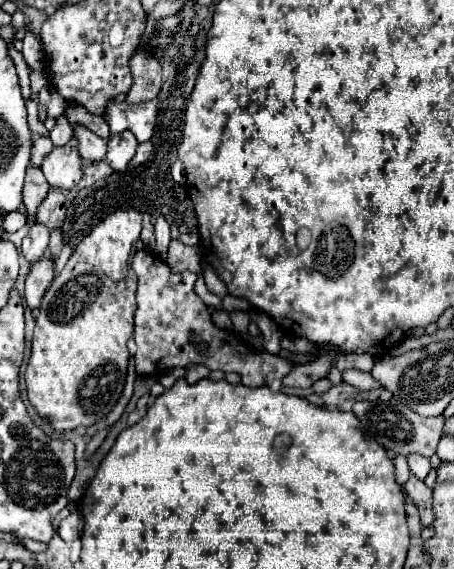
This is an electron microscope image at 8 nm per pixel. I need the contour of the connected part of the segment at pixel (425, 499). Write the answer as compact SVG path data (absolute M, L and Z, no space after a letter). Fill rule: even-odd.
M415 475L409 477L409 481L403 485L403 489L413 499L415 507L419 509L421 523L431 525L431 521L433 521L433 489L427 487L425 481Z

